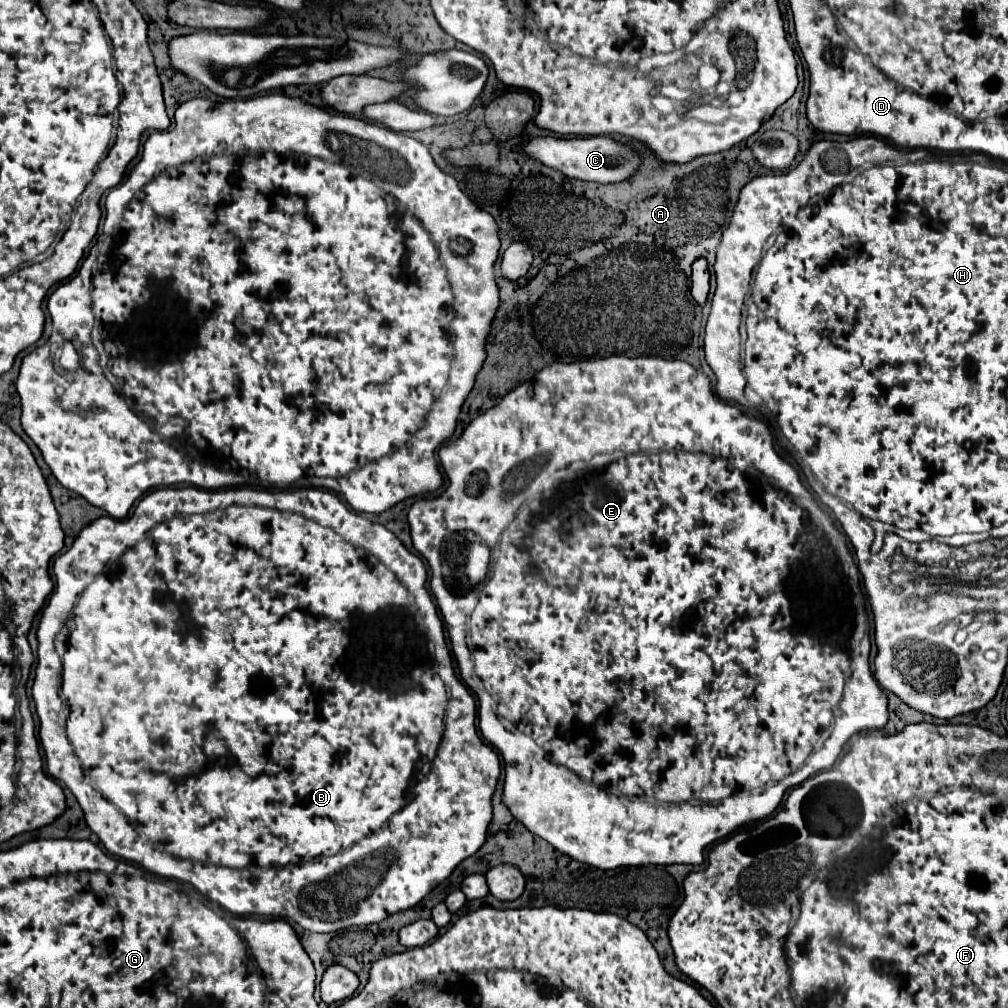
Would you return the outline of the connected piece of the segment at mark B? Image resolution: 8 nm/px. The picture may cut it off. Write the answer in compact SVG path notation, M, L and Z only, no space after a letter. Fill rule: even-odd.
M196 487L156 489L148 493L136 505L134 513L128 519L100 517L92 521L90 525L86 525L76 537L76 541L72 543L72 547L66 553L56 557L54 575L56 575L56 587L46 607L42 609L40 625L38 625L38 643L40 643L38 667L36 667L34 687L32 687L36 713L40 717L38 735L46 753L48 773L70 787L80 807L84 809L88 827L100 837L100 841L112 855L118 855L126 861L134 861L154 875L190 883L204 897L220 903L224 909L228 909L234 915L262 915L262 917L286 919L286 921L298 923L306 931L338 933L350 927L366 927L372 923L380 923L388 915L412 909L432 889L436 889L444 879L448 879L460 861L474 855L484 845L486 831L492 821L492 795L496 791L496 783L500 777L500 759L496 751L478 737L478 731L474 725L476 701L470 689L462 681L458 681L458 677L454 675L451 655L444 641L444 627L438 617L432 595L429 589L426 589L426 579L428 579L426 565L418 555L410 553L402 545L402 541L384 525L372 523L364 519L362 515L346 509L346 503L336 493L322 491L322 489L264 491L264 489L250 489L250 487L218 489L218 491L206 491ZM386 611L390 611L390 625L386 621L388 617L384 617ZM60 629L66 631L66 653L62 661L58 659L58 653L54 649L54 637ZM431 643L440 649L438 653L445 651L445 658L437 658L438 662L448 662L446 665L442 663L444 679L440 677L440 671L436 667L434 647L430 647ZM61 687L62 695L70 707L70 715L66 721L60 717ZM436 749L438 749L438 759L434 759ZM416 779L420 785L418 785L418 795L414 799L412 783ZM368 835L372 836L370 837L370 855L364 855L362 847L368 839L362 839L362 837ZM312 883L316 883L314 905L302 905L304 903L302 899L308 901L308 897L300 897L300 895ZM310 907L324 907L324 911L316 909L314 913L310 913Z

